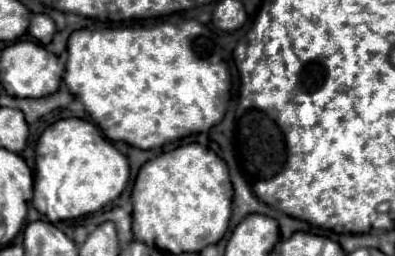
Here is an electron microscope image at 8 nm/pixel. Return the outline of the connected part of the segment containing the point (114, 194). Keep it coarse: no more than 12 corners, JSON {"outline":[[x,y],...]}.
{"outline":[[83,119],[37,143],[33,207],[51,223],[117,199],[129,161]]}

